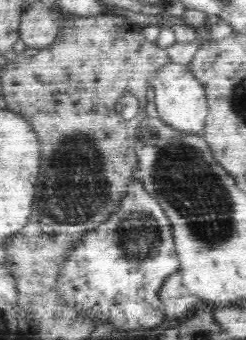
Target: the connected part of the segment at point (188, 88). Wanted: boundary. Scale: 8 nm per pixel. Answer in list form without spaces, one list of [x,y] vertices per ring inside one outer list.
[[[169,64],[162,66],[150,84],[155,94],[155,104],[159,117],[168,126],[179,130],[180,132],[189,132],[190,134],[199,134],[204,128],[209,108],[203,86],[198,79],[191,73],[189,66]]]

